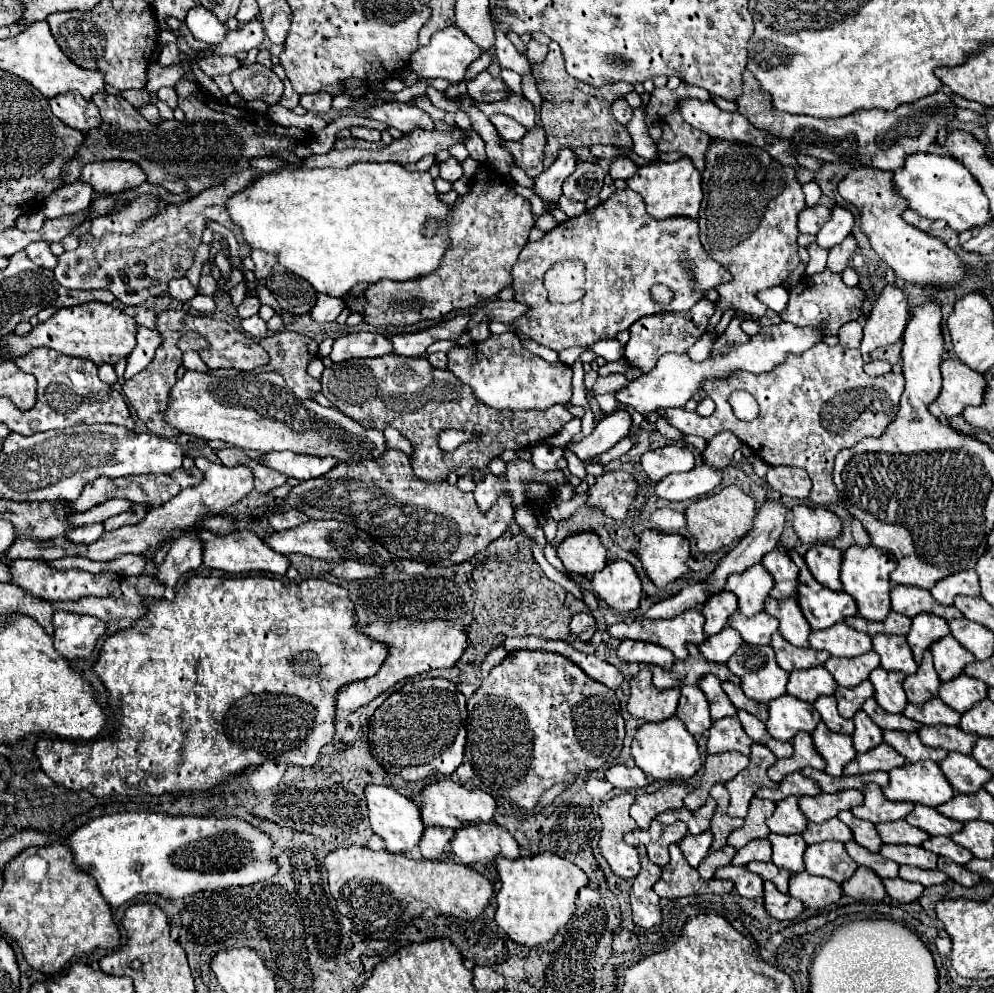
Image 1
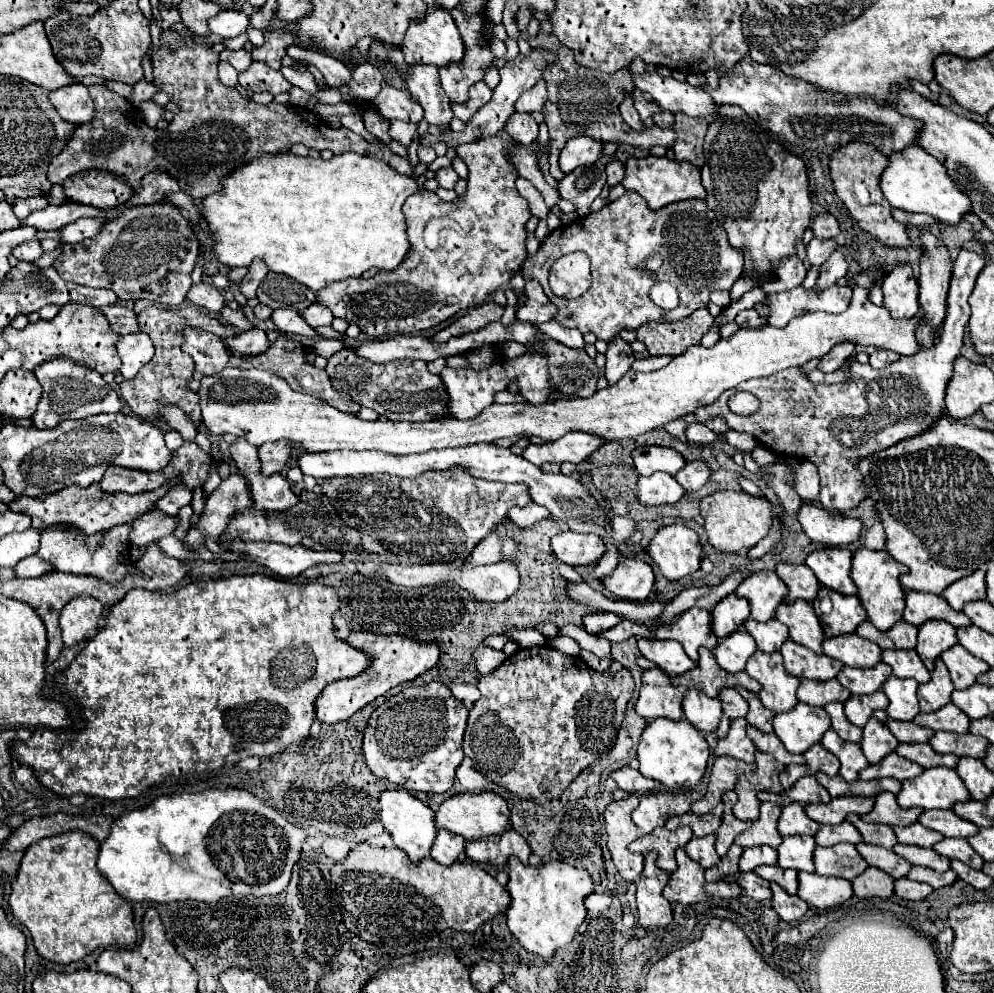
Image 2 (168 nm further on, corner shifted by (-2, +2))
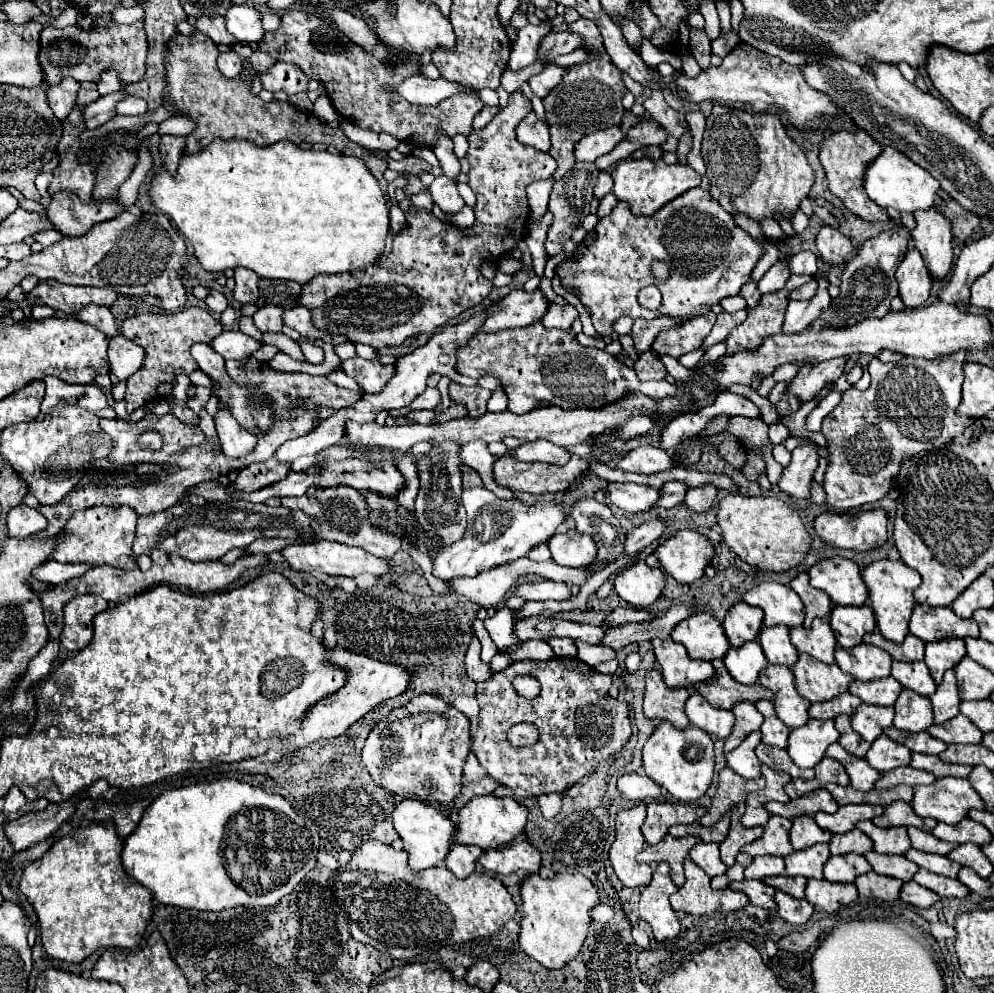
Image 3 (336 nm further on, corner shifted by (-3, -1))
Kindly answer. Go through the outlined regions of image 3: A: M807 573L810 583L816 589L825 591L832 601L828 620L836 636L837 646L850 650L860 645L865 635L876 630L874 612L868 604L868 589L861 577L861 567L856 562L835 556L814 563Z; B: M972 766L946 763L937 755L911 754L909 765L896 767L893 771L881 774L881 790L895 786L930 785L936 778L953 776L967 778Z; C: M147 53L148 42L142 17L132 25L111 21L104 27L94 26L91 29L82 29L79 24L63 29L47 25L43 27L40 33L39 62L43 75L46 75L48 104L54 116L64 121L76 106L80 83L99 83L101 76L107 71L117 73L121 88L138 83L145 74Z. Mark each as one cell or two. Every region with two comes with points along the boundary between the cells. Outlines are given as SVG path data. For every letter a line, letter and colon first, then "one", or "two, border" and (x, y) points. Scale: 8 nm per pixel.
A: two, border (867, 603), (859, 605), (836, 604), (833, 606)
B: two, border (908, 765), (929, 771), (936, 777)
C: two, border (79, 83), (74, 78), (68, 76), (58, 83), (48, 85)

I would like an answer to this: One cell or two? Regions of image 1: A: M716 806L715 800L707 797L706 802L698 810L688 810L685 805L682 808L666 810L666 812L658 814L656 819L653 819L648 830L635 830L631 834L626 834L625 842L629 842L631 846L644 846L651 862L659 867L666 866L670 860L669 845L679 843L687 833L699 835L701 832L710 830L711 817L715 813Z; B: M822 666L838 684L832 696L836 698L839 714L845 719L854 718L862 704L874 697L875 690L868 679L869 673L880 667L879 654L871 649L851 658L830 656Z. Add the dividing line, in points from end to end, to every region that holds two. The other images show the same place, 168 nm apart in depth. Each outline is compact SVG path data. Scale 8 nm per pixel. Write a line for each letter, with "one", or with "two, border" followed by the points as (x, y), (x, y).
A: two, border (655, 819), (663, 824), (670, 824), (681, 820), (686, 825), (688, 832)
B: two, border (867, 679), (863, 679), (855, 685), (838, 685)

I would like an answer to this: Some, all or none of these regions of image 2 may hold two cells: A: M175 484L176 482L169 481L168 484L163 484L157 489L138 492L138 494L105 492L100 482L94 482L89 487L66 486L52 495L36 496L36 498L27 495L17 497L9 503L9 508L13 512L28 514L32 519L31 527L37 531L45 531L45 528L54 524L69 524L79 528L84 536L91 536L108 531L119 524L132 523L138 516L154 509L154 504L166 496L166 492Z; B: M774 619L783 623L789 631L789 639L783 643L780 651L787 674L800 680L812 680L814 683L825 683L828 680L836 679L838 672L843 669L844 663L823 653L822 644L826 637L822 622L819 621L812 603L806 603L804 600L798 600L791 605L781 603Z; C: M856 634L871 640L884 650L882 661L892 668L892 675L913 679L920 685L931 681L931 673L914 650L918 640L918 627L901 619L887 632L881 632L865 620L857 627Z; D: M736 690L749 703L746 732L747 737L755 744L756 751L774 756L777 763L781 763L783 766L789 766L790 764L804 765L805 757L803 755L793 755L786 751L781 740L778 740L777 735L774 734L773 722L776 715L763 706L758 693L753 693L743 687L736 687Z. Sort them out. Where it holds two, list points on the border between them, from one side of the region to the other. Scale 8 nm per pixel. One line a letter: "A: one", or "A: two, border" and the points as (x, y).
A: one
B: two, border (789, 639), (800, 643), (805, 648), (823, 654)
C: two, border (913, 649), (887, 648), (884, 651)
D: two, border (748, 727), (755, 727), (766, 734), (768, 732), (773, 733)

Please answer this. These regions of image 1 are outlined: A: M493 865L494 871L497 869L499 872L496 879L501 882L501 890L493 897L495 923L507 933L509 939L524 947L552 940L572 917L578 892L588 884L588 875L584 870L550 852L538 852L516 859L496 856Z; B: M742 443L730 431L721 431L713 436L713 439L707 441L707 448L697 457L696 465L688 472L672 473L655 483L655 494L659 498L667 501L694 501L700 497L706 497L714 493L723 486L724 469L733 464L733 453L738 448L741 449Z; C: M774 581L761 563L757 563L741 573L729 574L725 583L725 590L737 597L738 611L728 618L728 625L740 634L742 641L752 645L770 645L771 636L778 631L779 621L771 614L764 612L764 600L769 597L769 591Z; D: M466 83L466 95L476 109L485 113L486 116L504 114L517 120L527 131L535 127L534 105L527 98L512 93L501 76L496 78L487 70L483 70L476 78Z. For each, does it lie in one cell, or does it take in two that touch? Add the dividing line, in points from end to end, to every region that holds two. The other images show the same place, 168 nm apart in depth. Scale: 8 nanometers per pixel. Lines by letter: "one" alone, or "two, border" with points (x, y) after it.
A: one
B: two, border (701, 455), (709, 465), (723, 469)
C: two, border (763, 611), (757, 611), (752, 615), (744, 615), (738, 612)
D: two, border (512, 93), (509, 97), (496, 101), (483, 102), (471, 100)

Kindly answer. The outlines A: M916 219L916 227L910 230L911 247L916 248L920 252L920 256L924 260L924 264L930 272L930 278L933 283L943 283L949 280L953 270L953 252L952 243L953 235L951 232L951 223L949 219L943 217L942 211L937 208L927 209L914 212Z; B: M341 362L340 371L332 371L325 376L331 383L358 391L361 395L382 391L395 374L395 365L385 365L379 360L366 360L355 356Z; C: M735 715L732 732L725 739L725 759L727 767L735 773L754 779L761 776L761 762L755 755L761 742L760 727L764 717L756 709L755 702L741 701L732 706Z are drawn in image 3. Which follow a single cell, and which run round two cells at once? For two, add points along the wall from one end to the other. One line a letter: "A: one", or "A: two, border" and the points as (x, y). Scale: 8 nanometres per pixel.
A: one
B: two, border (341, 370), (358, 385), (363, 393)
C: two, border (758, 730), (750, 732), (732, 750), (725, 752)

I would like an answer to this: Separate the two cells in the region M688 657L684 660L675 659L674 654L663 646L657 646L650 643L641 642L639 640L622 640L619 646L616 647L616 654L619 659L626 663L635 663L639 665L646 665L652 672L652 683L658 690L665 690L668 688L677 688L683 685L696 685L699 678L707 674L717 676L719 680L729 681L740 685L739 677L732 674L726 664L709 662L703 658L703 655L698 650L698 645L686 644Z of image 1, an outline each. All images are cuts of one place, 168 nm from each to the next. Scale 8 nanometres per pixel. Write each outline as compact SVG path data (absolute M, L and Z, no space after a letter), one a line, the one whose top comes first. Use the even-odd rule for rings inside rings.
M622 640L616 647L616 654L619 659L626 663L639 665L654 665L668 670L675 662L675 656L667 648L639 640Z
M687 643L686 648L688 653L687 659L675 659L673 666L668 670L654 665L649 666L650 672L652 672L652 683L655 688L665 690L683 685L696 685L699 678L707 674L713 674L719 680L740 685L739 677L732 674L726 664L705 660L696 644Z

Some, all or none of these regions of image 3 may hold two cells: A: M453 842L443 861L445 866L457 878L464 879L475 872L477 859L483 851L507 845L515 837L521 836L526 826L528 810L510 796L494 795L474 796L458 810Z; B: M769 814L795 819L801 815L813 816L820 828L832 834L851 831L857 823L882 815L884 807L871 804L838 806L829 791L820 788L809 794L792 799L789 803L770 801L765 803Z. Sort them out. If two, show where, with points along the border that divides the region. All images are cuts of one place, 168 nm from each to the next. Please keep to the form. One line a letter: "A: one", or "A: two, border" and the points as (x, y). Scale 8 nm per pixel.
A: two, border (453, 842), (479, 846), (483, 850)
B: two, border (839, 806), (834, 812), (818, 811), (813, 816)

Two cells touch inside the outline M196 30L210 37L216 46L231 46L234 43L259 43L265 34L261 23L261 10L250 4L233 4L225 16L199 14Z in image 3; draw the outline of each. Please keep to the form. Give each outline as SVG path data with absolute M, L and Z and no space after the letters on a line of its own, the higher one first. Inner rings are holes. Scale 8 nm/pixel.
M233 4L226 10L225 27L240 44L259 43L265 34L261 10L250 4Z
M199 14L195 26L197 31L210 37L210 39L216 43L216 46L220 44L231 46L237 43L236 39L233 39L232 35L226 30L225 16L217 15L209 17Z

